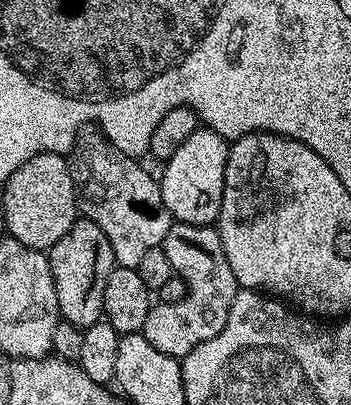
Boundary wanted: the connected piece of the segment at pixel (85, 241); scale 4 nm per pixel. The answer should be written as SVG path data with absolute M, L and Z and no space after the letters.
M85 217L75 219L72 229L50 247L48 258L59 316L83 329L96 325L103 318L104 285L108 285L108 273L112 273L116 266L112 245L108 245L108 237L104 237L100 225Z

